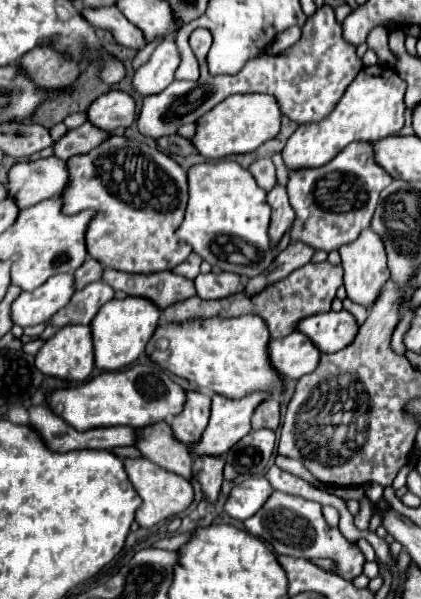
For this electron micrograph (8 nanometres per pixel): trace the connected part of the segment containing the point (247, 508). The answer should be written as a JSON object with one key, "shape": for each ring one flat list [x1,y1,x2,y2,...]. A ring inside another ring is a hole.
{"shape":[[262,476,248,478,232,488,224,510,236,520,246,520,246,518,254,516,266,504,266,500,270,498,272,492,274,492,274,488,270,486,270,482,266,478,262,478]]}

